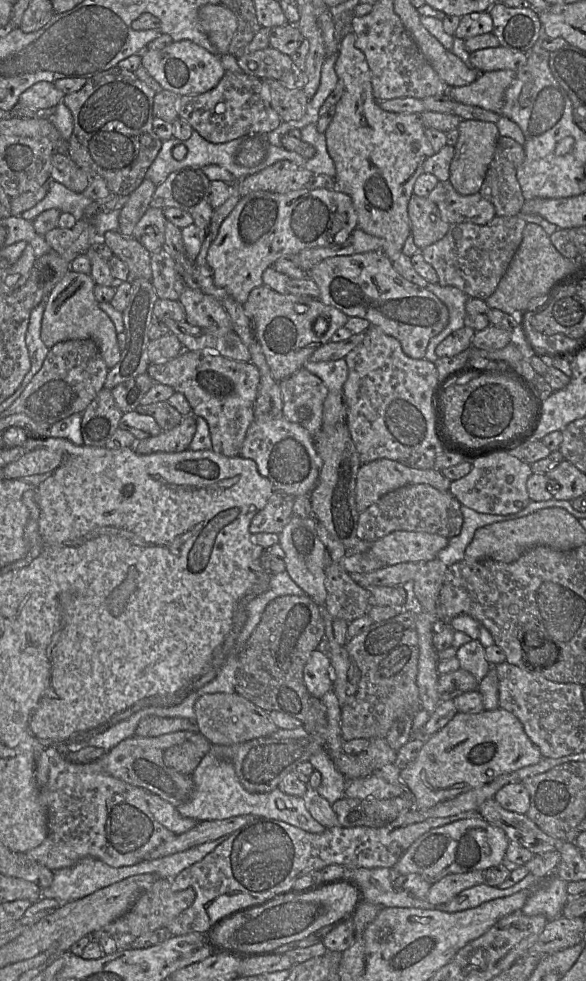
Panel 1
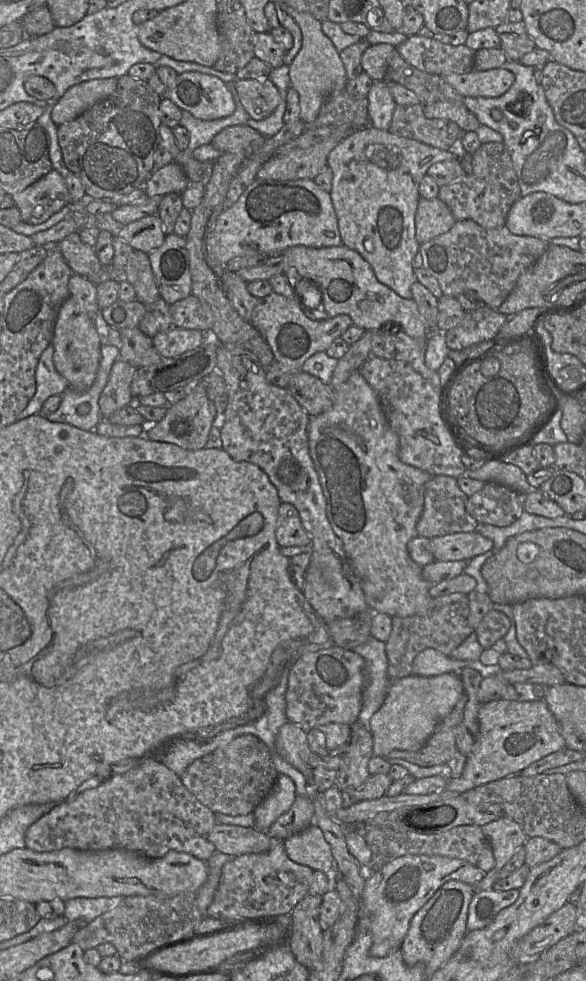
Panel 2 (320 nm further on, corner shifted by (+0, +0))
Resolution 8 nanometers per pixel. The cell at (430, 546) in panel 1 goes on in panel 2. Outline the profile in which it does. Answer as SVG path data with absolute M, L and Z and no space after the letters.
M460 532L430 539L435 561L471 560L493 548L493 541L477 532Z

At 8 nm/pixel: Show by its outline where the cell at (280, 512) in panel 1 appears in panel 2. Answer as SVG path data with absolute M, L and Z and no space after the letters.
M290 503L279 505L276 541L281 547L300 546L309 547L311 539L304 530L297 509Z

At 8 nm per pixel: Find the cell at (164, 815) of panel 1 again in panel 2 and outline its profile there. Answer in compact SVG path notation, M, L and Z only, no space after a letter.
M216 824L208 835L217 851L239 856L265 852L271 845L271 839L265 832L254 827Z

